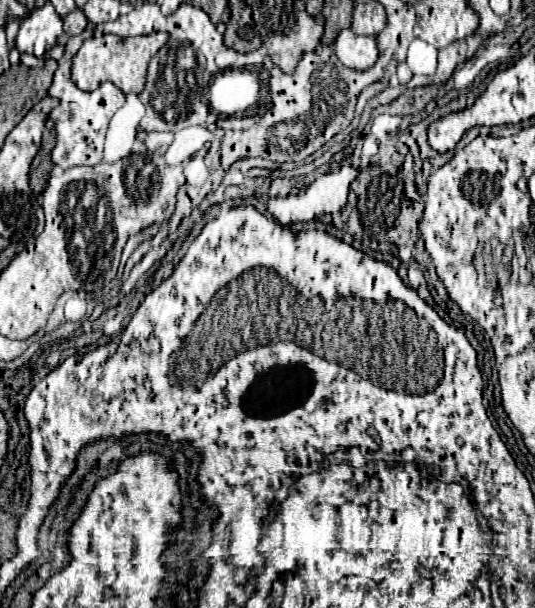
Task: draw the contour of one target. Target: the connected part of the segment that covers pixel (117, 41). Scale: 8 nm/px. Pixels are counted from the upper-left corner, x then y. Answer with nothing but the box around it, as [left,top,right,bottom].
[72,32,168,94]

